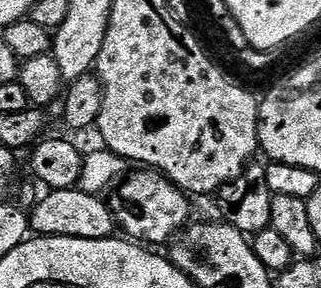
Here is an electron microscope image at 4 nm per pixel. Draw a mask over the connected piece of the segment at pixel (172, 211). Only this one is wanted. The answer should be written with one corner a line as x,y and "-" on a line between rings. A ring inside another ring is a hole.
156,171
130,172
116,186
113,198
108,198
107,204
113,211
120,232
126,238
149,247
161,247
172,242
186,225
190,224
189,201
184,189
173,184
164,173

